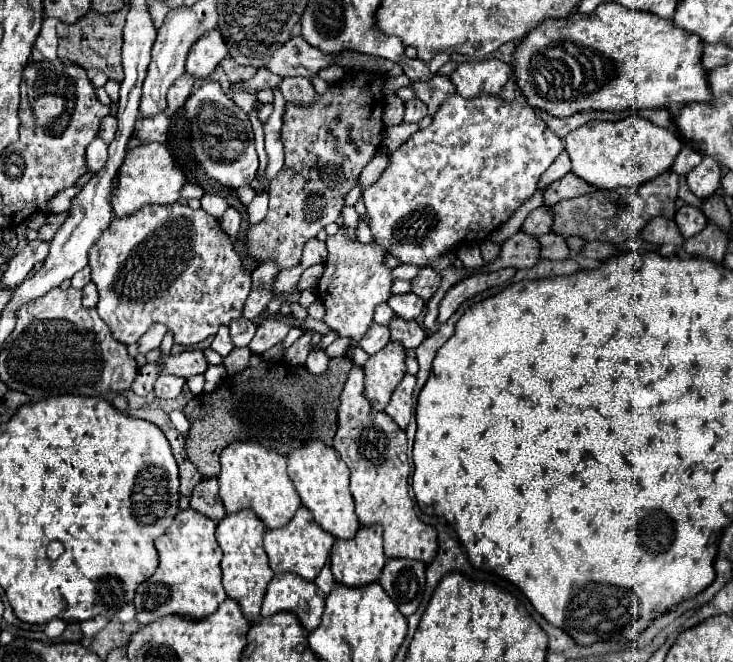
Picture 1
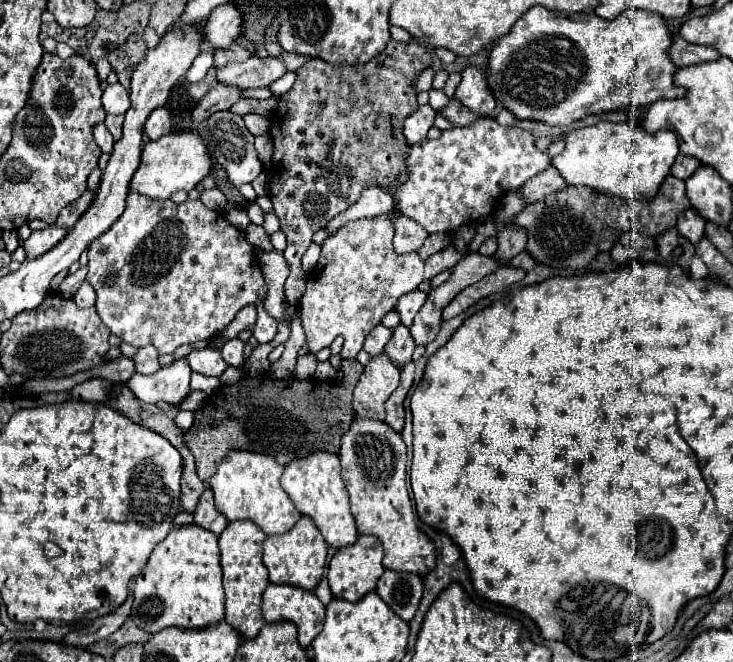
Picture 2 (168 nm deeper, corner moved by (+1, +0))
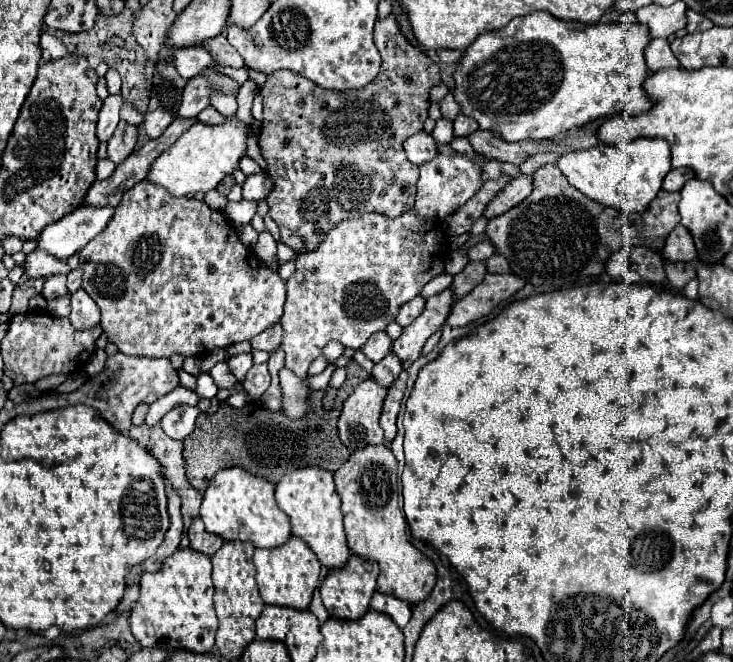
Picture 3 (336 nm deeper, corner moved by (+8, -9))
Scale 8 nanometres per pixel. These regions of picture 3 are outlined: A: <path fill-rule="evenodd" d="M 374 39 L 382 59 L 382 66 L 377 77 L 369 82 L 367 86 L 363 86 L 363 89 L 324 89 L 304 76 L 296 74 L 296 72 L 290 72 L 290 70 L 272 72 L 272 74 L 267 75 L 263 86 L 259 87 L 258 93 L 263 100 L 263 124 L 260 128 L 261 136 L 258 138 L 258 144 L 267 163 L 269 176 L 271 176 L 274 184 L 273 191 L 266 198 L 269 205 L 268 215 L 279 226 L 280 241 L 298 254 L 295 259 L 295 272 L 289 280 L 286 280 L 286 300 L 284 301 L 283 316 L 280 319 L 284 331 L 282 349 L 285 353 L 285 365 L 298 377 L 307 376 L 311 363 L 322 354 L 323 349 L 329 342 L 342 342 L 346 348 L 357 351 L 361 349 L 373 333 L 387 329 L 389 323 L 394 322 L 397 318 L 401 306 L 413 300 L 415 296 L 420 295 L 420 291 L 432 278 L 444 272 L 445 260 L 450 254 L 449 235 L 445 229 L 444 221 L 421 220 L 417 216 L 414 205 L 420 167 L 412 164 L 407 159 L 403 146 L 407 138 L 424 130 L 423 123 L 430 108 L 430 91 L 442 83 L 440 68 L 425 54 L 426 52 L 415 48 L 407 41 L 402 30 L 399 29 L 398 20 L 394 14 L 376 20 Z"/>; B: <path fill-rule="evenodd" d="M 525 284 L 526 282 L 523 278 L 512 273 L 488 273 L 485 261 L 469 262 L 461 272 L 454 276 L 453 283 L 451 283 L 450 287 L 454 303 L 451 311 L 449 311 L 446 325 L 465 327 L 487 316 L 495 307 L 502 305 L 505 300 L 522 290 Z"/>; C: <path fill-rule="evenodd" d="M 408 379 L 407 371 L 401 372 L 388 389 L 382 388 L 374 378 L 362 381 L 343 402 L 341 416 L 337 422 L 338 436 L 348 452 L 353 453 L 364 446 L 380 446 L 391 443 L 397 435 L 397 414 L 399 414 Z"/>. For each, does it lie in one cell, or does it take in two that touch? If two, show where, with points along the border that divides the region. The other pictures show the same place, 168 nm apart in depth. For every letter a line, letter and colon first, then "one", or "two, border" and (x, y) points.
A: two, border (413, 207), (396, 217), (372, 211), (343, 219), (323, 237), (317, 249), (298, 254)
B: two, border (488, 273), (469, 293), (454, 301)
C: two, border (387, 389), (379, 417), (379, 425), (383, 432), (384, 440), (387, 443)

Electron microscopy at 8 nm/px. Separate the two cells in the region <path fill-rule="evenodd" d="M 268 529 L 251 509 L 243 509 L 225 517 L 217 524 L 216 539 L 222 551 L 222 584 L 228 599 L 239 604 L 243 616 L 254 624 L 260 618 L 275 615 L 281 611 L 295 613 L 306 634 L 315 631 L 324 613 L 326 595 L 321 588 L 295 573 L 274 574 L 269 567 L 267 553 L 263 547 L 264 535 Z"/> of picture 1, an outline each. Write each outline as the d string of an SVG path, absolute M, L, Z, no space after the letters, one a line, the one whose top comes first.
M243 509L225 517L217 524L216 539L222 551L222 584L228 599L239 604L243 616L254 624L260 620L261 605L268 583L274 572L269 567L267 553L263 547L264 535L268 529L251 509Z
M295 573L274 574L261 605L260 618L281 611L295 613L306 634L315 631L324 613L326 595L321 588Z

